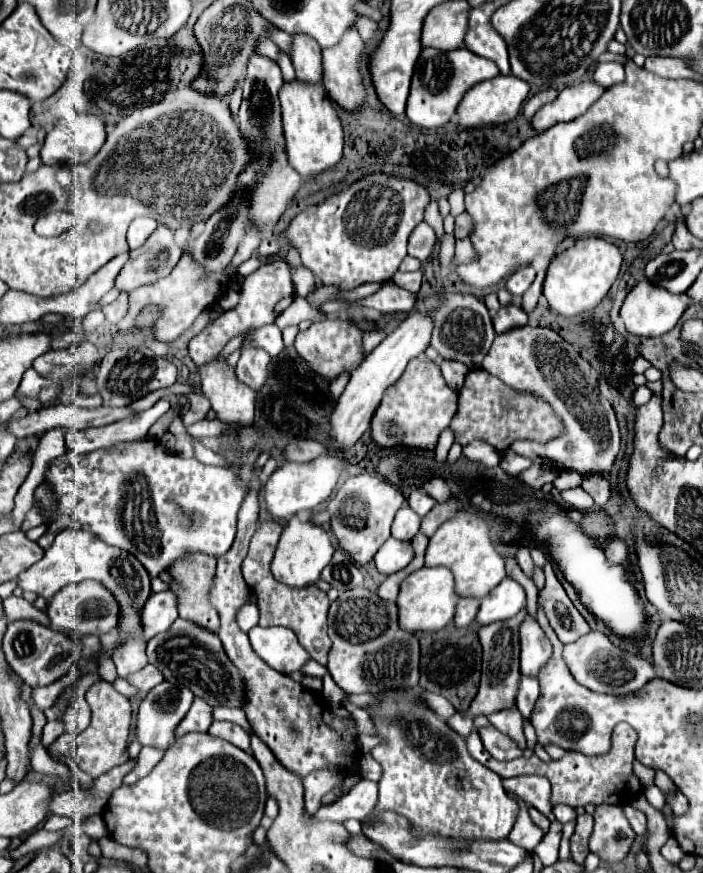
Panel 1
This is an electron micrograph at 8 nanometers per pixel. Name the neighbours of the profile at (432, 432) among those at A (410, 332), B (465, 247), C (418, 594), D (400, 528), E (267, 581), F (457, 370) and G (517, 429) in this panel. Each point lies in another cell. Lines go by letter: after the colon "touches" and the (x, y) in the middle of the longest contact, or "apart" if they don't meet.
A: touches (389, 388)
B: apart
C: apart
D: apart
E: apart
F: touches (445, 380)
G: touches (456, 410)

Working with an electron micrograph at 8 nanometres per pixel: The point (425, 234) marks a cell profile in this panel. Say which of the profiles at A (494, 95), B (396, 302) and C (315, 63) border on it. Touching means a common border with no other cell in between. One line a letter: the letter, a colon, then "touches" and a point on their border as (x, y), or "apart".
A: apart
B: apart
C: apart

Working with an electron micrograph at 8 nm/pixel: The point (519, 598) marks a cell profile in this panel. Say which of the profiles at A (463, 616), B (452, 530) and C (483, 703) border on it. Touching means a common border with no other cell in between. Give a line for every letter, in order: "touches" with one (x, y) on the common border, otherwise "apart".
A: touches (478, 609)
B: touches (495, 586)
C: touches (503, 619)

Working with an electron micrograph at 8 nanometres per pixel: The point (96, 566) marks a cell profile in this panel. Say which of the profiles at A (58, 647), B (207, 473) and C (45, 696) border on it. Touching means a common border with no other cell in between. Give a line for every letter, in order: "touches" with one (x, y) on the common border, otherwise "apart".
A: apart
B: touches (122, 548)
C: apart

